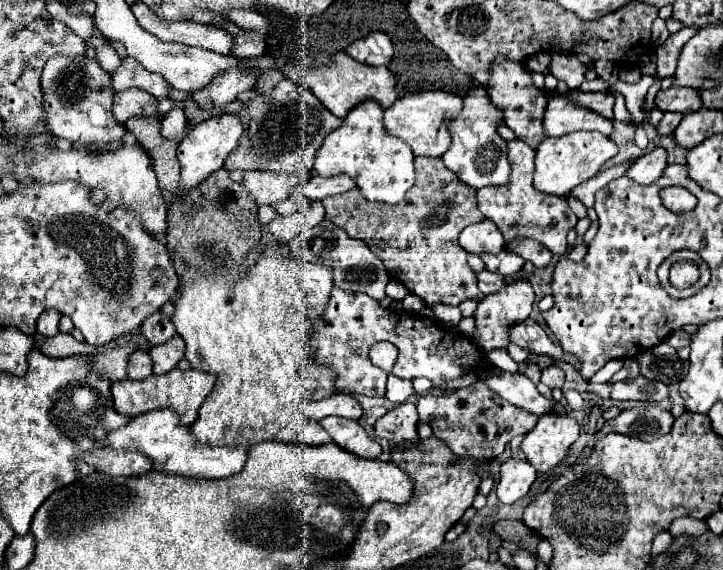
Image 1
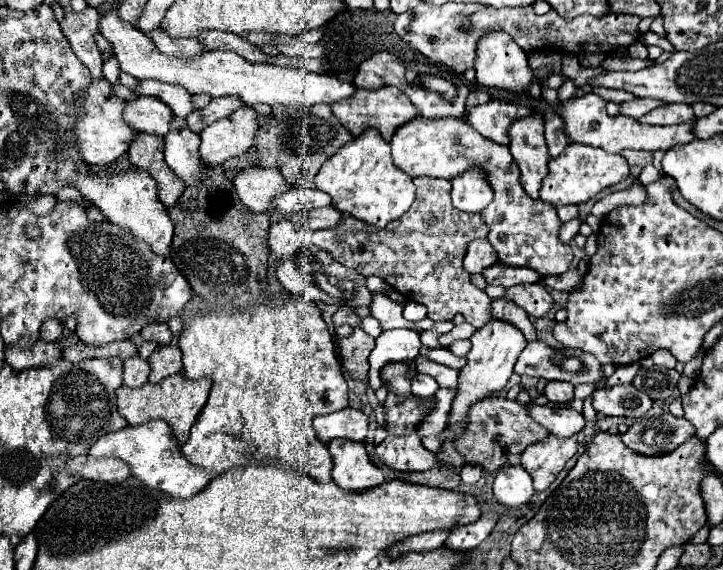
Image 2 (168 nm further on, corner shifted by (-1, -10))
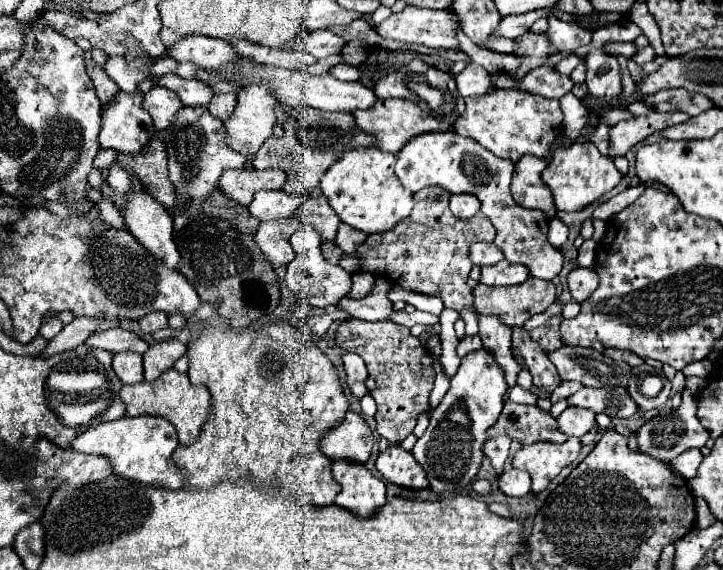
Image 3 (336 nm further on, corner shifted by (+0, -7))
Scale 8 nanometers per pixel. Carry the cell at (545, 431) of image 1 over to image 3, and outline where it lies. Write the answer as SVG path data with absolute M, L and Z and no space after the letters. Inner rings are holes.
M569 438L565 444L531 444L529 448L523 446L513 456L511 464L513 468L531 474L531 490L537 494L543 492L551 480L579 456L579 450L581 442L573 438Z

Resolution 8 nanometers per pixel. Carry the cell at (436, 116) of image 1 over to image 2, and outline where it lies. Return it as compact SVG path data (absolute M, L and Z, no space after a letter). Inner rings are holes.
M414 117L394 131L390 145L394 165L404 169L410 177L430 175L452 179L468 165L484 167L490 185L494 187L494 201L480 215L490 229L488 241L496 249L500 261L514 267L530 267L540 275L562 275L570 269L572 249L558 237L562 221L558 219L556 209L540 199L532 199L524 191L520 183L520 167L514 165L514 157L506 145L482 137L464 119L456 117Z

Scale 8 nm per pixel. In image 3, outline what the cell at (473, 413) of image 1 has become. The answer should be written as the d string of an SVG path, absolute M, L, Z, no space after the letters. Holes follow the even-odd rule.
M505 402L497 424L489 430L489 438L499 434L519 440L523 446L533 442L561 444L567 440L551 414L539 410L537 406L523 406L513 402Z

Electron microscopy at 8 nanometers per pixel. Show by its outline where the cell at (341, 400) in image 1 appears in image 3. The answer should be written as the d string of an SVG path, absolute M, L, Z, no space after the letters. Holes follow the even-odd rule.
M347 412L345 420L323 436L319 448L333 462L365 464L371 456L373 442L375 438L367 422L359 414Z

